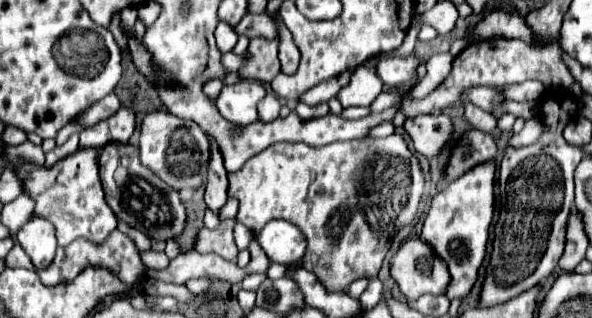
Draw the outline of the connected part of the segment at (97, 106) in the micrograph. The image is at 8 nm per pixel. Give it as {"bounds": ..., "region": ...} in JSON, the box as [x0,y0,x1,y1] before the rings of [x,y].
{"bounds":[74,94,120,126],"region":[[[108,94],[100,102],[94,102],[90,108],[86,108],[82,114],[78,114],[74,118],[74,122],[80,126],[94,126],[94,122],[100,122],[102,118],[108,118],[110,114],[114,114],[114,110],[118,110],[118,106],[120,106],[118,96]]]}

